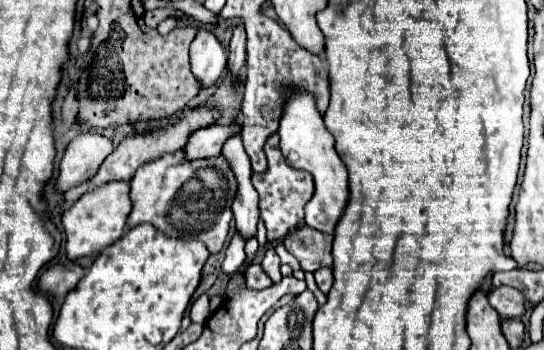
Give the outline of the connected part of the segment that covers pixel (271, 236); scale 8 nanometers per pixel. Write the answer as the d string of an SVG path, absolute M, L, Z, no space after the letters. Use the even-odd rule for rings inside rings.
M274 134L264 144L264 152L268 158L268 170L264 174L254 172L252 184L260 196L260 202L258 202L260 218L264 220L266 230L268 230L268 242L274 242L274 240L282 240L296 226L300 226L304 222L304 206L312 198L314 182L312 182L312 174L302 172L302 170L294 170L286 164L286 160L278 148L278 140L274 140Z

